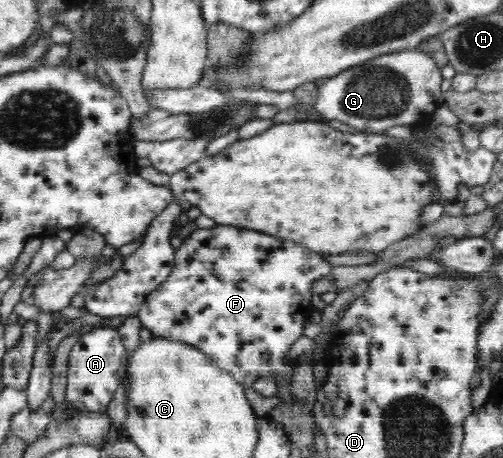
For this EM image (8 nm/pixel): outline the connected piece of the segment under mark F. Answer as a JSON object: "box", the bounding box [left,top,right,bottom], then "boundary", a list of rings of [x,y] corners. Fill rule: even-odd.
{"box":[135,226,333,401],"boundary":[[[214,226],[210,229],[196,228],[191,231],[187,238],[182,241],[181,246],[175,250],[175,264],[164,283],[160,284],[144,301],[143,306],[135,313],[142,322],[142,325],[148,328],[152,335],[158,338],[172,339],[176,342],[184,342],[189,346],[194,346],[202,353],[212,357],[216,365],[224,371],[234,376],[234,380],[240,383],[245,389],[254,387],[254,384],[262,377],[280,377],[284,381],[284,389],[280,391],[282,400],[290,401],[290,375],[292,375],[292,367],[286,367],[282,361],[286,361],[286,353],[290,349],[290,345],[300,339],[304,333],[304,326],[307,318],[314,313],[314,307],[310,303],[312,301],[312,283],[314,280],[328,276],[333,269],[332,264],[324,261],[323,254],[313,252],[304,245],[292,243],[292,241],[284,241],[284,239],[272,239],[270,235],[260,235],[258,231],[244,231],[234,226]]]}

